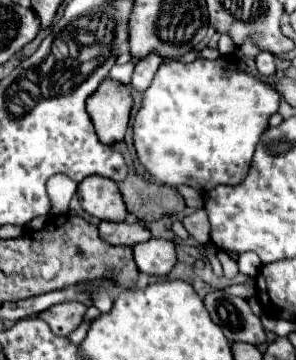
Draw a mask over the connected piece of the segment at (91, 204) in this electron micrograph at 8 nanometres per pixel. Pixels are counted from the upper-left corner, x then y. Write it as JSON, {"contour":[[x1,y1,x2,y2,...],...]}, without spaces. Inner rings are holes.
{"contour":[[89,176,81,180,77,186,77,196,79,196,81,208,87,214,97,216,99,220,121,222,127,216,127,208,121,198,119,186,111,178]]}

